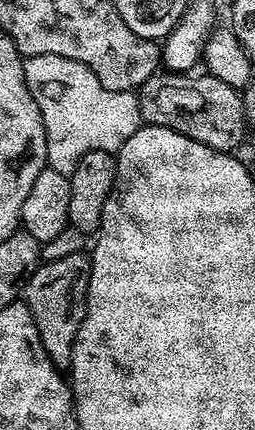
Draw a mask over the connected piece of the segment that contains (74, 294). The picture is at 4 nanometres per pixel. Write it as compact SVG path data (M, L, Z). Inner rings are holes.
M87 253L62 256L62 260L44 262L37 266L22 291L22 301L30 308L40 333L40 343L58 368L72 365L72 345L84 314L88 311L88 281L91 271L92 264Z

